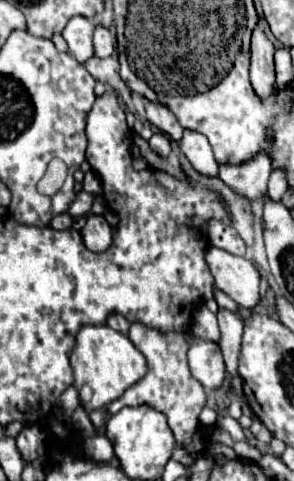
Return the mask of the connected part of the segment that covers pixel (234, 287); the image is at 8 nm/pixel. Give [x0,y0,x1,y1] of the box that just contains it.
[206,247,260,311]

